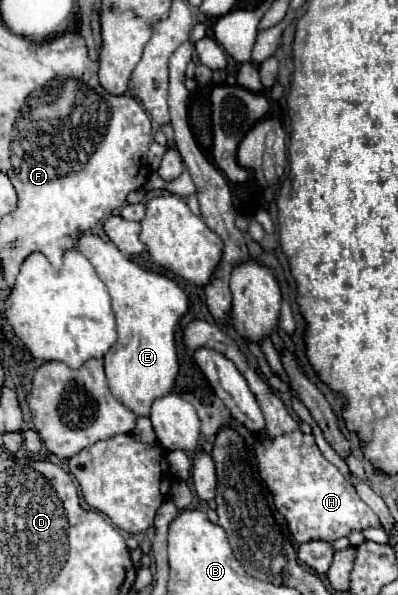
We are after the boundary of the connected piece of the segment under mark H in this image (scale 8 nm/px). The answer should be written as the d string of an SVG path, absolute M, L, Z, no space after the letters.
M194 319L184 329L184 343L192 345L192 349L214 349L226 355L238 371L246 377L250 389L260 401L262 413L266 417L266 431L258 435L256 439L256 457L258 457L258 469L260 477L266 481L268 489L274 495L276 509L286 517L288 529L296 543L306 543L312 539L326 539L336 541L344 535L350 535L352 531L364 531L368 528L378 528L381 524L370 507L358 497L352 483L344 479L344 475L334 467L318 449L316 441L308 443L306 433L300 431L300 425L296 419L290 417L284 403L270 393L270 387L256 375L256 371L250 369L244 353L238 349L238 345L218 329L218 325Z

